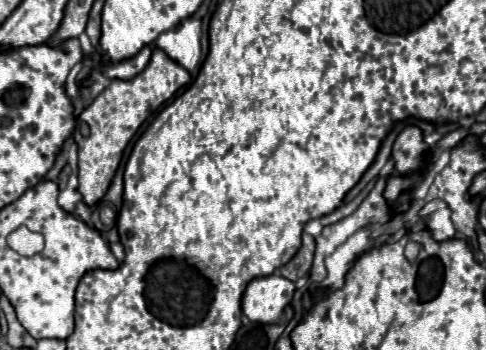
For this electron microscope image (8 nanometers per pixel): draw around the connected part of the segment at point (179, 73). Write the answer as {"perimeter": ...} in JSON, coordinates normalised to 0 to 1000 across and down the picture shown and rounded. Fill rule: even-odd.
{"perimeter":[[[317,143],[305,189],[284,217],[272,229],[230,229],[226,246],[160,331],[152,371],[152,400],[160,411],[160,549],[181,589],[202,583],[218,554],[251,457],[251,434],[292,349],[387,234],[387,200],[350,171],[333,143]]]}

